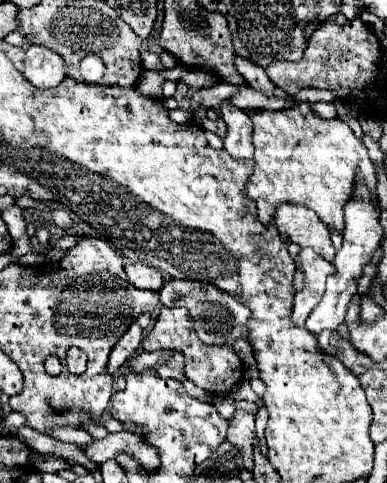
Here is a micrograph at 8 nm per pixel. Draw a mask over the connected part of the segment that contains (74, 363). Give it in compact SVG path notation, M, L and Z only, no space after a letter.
M78 348L68 350L68 370L72 374L82 374L84 372L84 352Z

